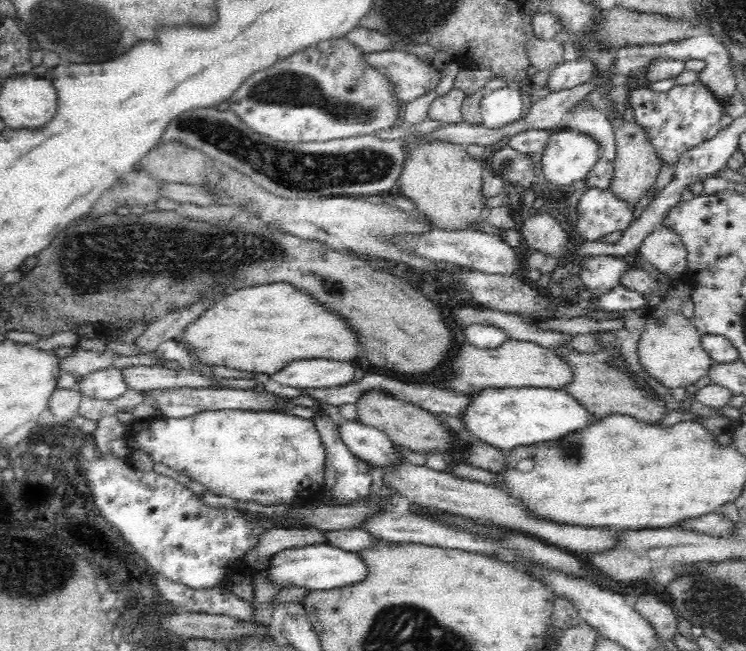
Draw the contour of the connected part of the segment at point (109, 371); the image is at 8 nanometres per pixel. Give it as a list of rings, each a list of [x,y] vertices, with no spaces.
[[[107,367],[80,377],[75,382],[80,396],[94,400],[114,400],[124,394],[128,388],[121,377],[120,367]]]

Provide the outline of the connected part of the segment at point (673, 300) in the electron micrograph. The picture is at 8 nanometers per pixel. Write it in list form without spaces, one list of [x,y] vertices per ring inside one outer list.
[[[675,280],[668,296],[654,308],[654,316],[649,319],[638,342],[638,362],[642,370],[666,388],[684,389],[708,374],[712,366],[710,356],[701,346],[700,332],[681,312],[690,292],[690,284]]]

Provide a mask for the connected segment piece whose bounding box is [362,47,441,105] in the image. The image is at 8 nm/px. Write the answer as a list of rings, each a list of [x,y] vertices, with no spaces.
[[[401,47],[378,52],[362,52],[368,65],[385,74],[394,86],[394,93],[405,105],[432,90],[439,82],[440,72],[432,63],[422,63]]]

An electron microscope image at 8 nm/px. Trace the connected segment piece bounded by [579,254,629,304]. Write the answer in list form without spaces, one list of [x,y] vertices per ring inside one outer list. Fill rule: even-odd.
[[[586,255],[580,259],[580,280],[590,288],[592,304],[598,301],[602,294],[608,293],[618,286],[620,275],[629,267],[620,259],[610,255]]]

